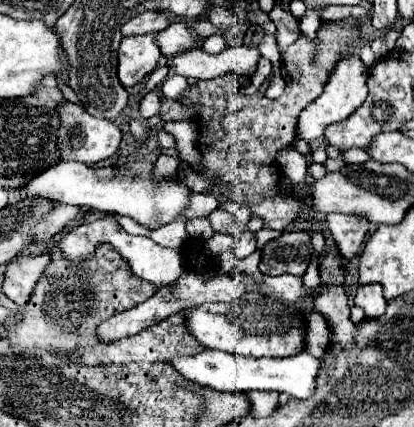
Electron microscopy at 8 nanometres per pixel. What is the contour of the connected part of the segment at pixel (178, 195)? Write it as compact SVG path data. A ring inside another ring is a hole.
M145 159L127 163L123 167L103 167L93 169L89 165L77 163L77 161L61 161L57 165L51 165L45 169L45 173L39 173L21 189L27 197L41 197L49 199L53 203L63 205L77 205L77 207L89 207L103 213L117 213L117 215L129 215L135 221L139 221L147 229L157 229L169 221L175 221L177 217L183 217L187 223L187 233L191 237L209 239L213 235L211 223L207 217L199 219L187 219L183 215L183 207L189 205L189 189L183 181L169 181L163 179L159 187L151 187L151 171L153 165Z

